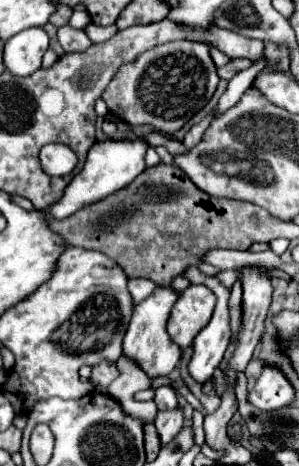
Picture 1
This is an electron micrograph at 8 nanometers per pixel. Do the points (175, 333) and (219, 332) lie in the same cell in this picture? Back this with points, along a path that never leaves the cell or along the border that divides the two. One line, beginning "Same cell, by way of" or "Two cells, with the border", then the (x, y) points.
Two cells, with the border (191, 283), (206, 285), (217, 296), (217, 304), (212, 319), (205, 328), (202, 328), (196, 334), (191, 346)

